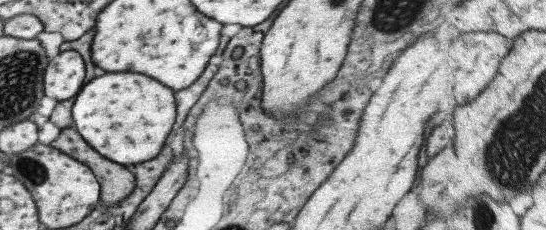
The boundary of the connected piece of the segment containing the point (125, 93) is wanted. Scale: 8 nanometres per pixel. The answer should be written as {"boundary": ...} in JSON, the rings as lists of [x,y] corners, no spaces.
{"boundary":[[[112,72],[90,80],[72,106],[72,120],[82,138],[102,156],[118,164],[140,164],[158,156],[176,120],[174,92],[154,78]]]}

